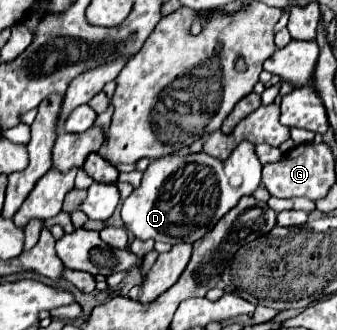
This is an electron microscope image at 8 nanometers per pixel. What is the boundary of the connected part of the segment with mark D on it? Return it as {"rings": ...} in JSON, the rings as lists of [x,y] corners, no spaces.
{"rings":[[[241,141],[225,161],[209,157],[203,151],[185,155],[171,153],[149,163],[141,185],[121,205],[121,219],[125,227],[143,241],[153,239],[171,245],[195,243],[205,237],[243,195],[251,195],[259,185],[261,161],[251,141]]]}

